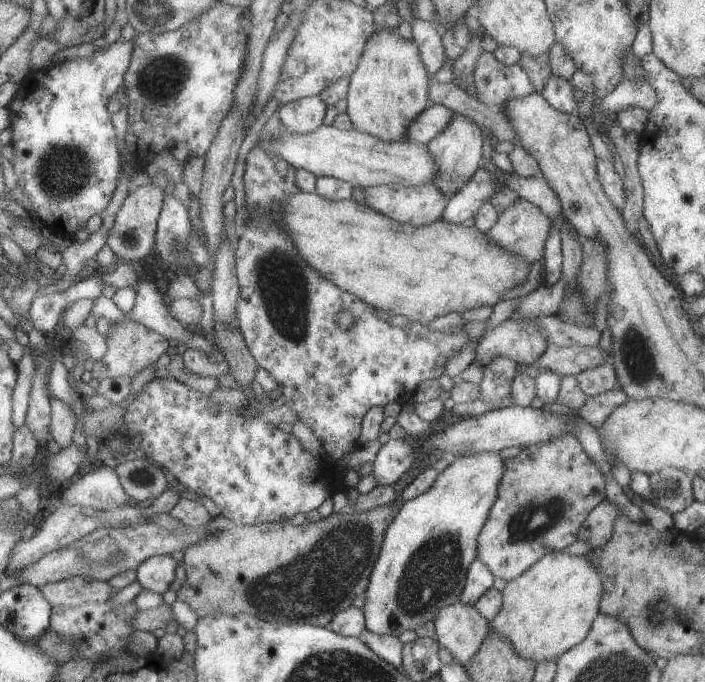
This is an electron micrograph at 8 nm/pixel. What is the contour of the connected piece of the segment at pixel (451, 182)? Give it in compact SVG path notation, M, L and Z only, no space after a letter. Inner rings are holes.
M456 114L452 122L432 138L427 144L430 156L436 160L436 176L432 184L442 190L442 194L450 194L454 190L459 191L466 184L480 166L482 166L482 142L484 142L483 130L476 122L470 120L464 114Z

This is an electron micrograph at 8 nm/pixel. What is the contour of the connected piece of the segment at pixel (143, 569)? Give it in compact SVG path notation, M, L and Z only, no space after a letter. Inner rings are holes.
M156 555L144 562L137 570L137 578L145 589L166 594L178 580L182 562L171 555Z

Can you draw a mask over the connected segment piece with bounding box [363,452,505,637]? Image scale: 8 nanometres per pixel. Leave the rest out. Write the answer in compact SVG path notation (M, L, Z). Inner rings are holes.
M495 452L456 456L456 460L438 473L432 486L419 497L404 501L400 512L387 528L379 561L372 570L365 594L365 625L368 632L398 637L406 630L416 630L428 620L434 622L438 612L456 604L461 598L467 572L477 558L477 538L488 520L490 508L498 498L498 486L504 476L505 460Z

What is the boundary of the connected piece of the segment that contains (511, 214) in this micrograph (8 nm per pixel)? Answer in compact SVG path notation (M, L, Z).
M519 197L512 204L512 208L506 208L502 214L498 215L496 224L485 234L492 242L496 242L502 250L516 254L516 256L522 256L524 260L528 260L532 264L535 260L544 257L544 244L552 227L551 220L537 206Z

